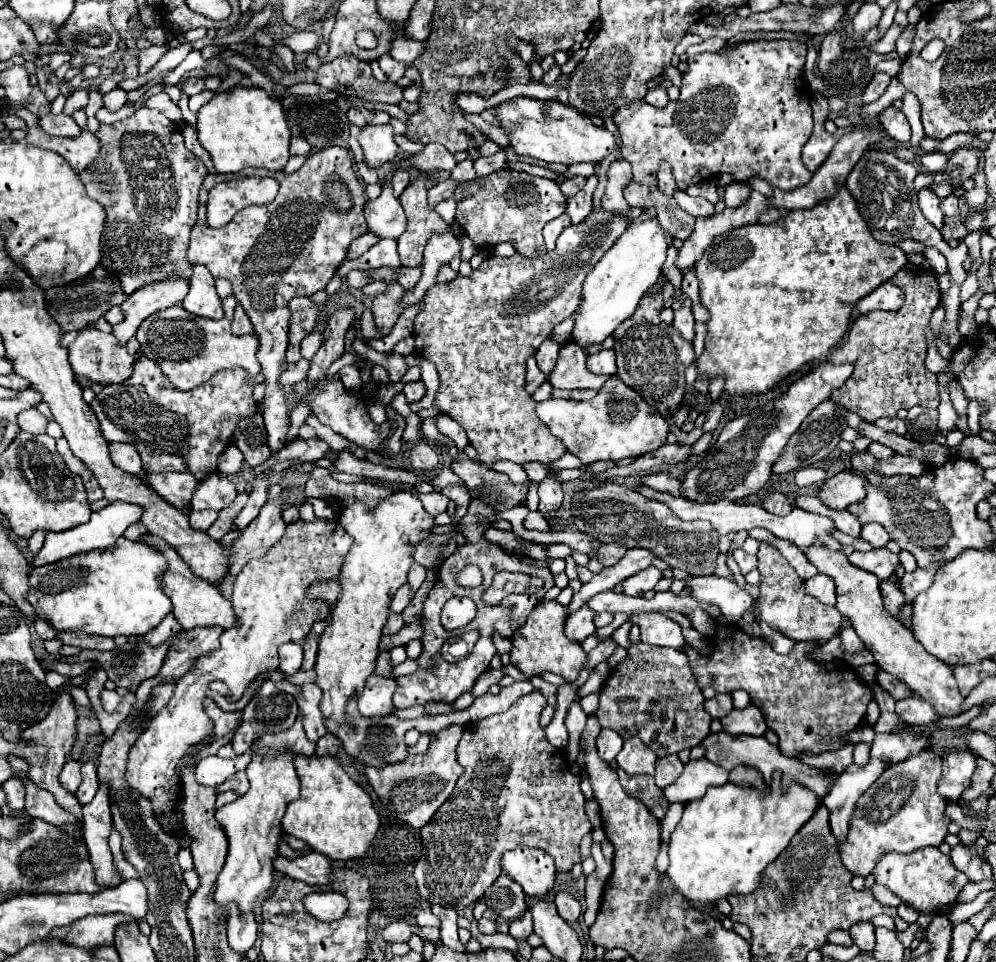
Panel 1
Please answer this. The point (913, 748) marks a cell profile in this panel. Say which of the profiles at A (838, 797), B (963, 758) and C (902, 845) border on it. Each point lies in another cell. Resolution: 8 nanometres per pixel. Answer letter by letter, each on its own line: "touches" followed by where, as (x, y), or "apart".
A: touches (883, 757)
B: apart
C: touches (915, 754)

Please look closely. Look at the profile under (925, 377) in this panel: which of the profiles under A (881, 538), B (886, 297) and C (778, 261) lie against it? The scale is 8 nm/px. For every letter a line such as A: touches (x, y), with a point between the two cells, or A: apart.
A: apart
B: touches (889, 310)
C: touches (841, 340)

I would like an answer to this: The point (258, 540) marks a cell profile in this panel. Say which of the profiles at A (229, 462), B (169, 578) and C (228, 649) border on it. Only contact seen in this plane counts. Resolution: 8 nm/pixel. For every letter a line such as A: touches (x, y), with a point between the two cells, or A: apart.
A: apart
B: touches (222, 594)
C: touches (255, 558)

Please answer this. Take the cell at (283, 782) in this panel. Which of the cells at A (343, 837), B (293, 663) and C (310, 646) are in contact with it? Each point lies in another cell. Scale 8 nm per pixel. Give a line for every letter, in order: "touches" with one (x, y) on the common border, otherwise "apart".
A: touches (299, 786)
B: apart
C: apart

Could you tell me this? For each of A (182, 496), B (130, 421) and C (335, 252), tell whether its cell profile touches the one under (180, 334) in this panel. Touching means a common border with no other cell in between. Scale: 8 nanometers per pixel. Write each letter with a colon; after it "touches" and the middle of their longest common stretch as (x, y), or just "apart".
A: apart
B: touches (199, 384)
C: touches (257, 352)

